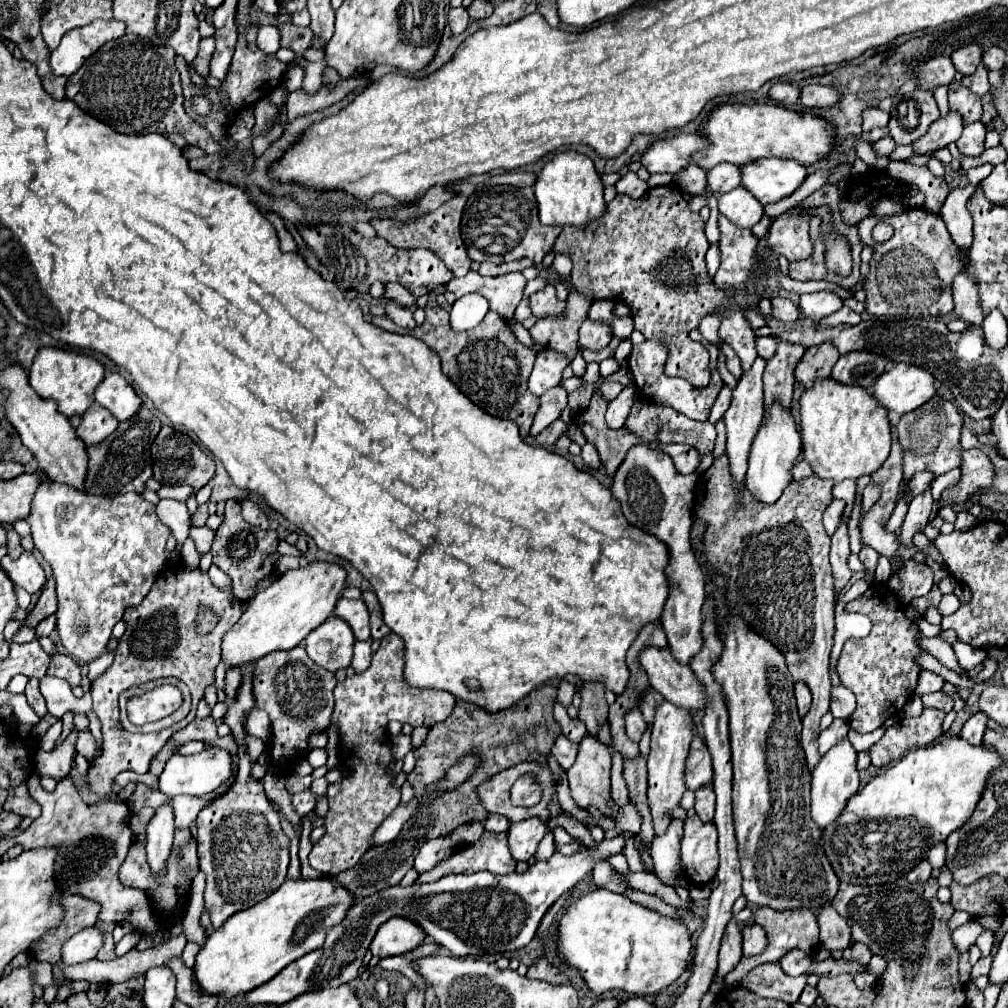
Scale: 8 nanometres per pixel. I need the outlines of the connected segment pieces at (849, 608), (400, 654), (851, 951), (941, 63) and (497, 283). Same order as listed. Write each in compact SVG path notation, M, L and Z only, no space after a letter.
M876 586L872 594L862 594L844 606L846 612L860 612L872 620L872 632L866 638L850 638L844 644L836 672L840 682L856 694L858 706L850 718L850 726L858 732L874 732L882 722L904 706L906 698L918 684L920 666L914 662L922 650L916 644L918 626L908 620L900 600L884 586Z
M388 634L380 640L378 652L372 656L372 664L366 672L354 674L334 688L334 714L332 720L340 722L340 746L342 762L348 768L348 776L342 782L330 784L326 834L314 844L310 852L310 866L322 874L340 874L354 864L370 848L368 840L376 828L390 816L392 808L400 804L400 790L394 786L394 776L386 772L392 762L386 724L398 720L410 726L432 728L444 722L456 704L456 698L444 690L418 690L406 684L404 676L404 642L396 634Z
M852 944L852 946L848 946L846 950L844 950L844 958L846 960L860 960L862 964L866 964L870 958L872 958L872 954L870 954L870 950L866 948L866 944Z
M934 56L932 60L926 60L918 66L916 84L920 90L934 90L938 86L950 84L954 80L956 68L950 60L950 56Z
M470 270L462 278L452 278L446 288L452 294L456 294L456 298L476 292L490 302L490 310L498 312L504 320L510 320L514 316L518 302L524 296L524 286L526 286L526 278L522 276L522 272L486 278Z

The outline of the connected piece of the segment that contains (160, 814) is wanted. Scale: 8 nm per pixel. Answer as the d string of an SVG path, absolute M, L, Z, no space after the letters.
M162 804L146 826L148 864L154 872L164 872L164 864L172 850L172 838L174 838L174 810L170 804Z

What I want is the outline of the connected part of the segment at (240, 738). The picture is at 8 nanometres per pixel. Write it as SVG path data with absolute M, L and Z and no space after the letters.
M248 664L244 668L244 680L238 692L238 698L234 704L228 706L226 724L232 728L232 734L240 746L238 750L238 774L234 786L214 800L210 806L200 810L198 814L198 858L200 858L200 870L206 874L206 890L204 890L204 902L206 910L210 912L212 926L220 928L226 918L232 914L250 908L258 904L260 900L268 898L272 892L276 892L288 870L288 852L290 852L290 838L284 834L282 824L274 824L280 820L280 814L274 810L270 800L264 794L262 782L256 782L250 778L252 762L246 754L244 744L244 712L252 708L252 668L254 664Z

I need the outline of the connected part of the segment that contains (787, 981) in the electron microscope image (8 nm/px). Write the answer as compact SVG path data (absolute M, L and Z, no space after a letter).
M770 962L756 966L736 986L754 992L760 998L776 998L776 1000L784 1000L786 1004L794 1004L798 1002L800 992L806 986L806 978L808 976L790 978L788 974L782 972L780 964Z

